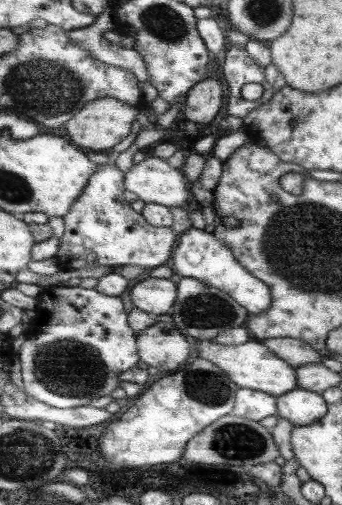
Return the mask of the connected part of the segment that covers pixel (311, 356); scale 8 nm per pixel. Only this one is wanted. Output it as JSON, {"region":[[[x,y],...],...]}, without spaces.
{"region":[[[268,338],[263,341],[279,358],[291,363],[294,367],[312,362],[322,362],[322,354],[308,342],[296,338]]]}

